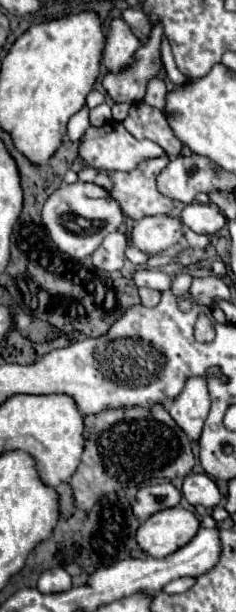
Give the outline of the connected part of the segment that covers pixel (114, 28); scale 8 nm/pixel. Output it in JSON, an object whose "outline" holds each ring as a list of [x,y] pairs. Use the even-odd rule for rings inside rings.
{"outline":[[[112,19],[106,29],[104,45],[104,65],[108,71],[120,71],[130,65],[134,51],[140,47],[140,39],[132,33],[124,19]]]}

